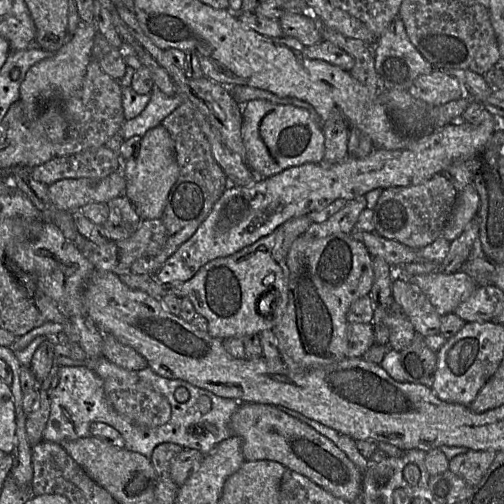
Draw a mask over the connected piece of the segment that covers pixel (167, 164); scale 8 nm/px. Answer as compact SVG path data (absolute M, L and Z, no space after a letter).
M160 126L148 130L140 140L138 154L122 166L125 179L123 195L129 199L141 219L161 218L168 194L179 175L175 145L169 132Z

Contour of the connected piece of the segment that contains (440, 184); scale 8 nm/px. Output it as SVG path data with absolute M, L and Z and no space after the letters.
M437 174L415 186L383 189L374 207L374 232L385 239L395 240L413 249L420 249L442 237L453 212L458 192L444 174Z

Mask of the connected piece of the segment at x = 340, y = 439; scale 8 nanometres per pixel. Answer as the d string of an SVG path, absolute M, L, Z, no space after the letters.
M285 406L277 407L288 415L308 424L317 432L330 439L339 449L341 449L347 455L347 457L357 466L360 471L362 471L363 473L365 472L369 465L369 461L359 452L356 446L356 441L354 439L345 434L340 433L333 428L330 428L315 420L312 420L297 411L286 408Z

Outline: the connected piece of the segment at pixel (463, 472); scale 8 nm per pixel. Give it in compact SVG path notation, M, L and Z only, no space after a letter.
M469 450L454 457L449 469L472 487L476 487L493 463L497 452Z

